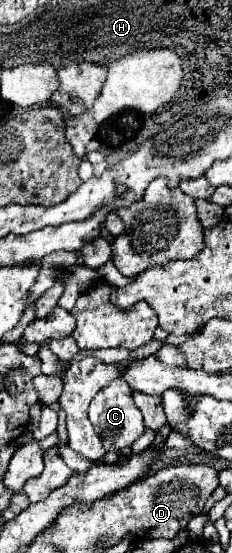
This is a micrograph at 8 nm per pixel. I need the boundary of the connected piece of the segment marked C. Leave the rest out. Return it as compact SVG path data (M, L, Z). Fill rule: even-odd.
M116 379L112 381L108 387L104 387L90 403L90 409L88 409L88 417L94 425L96 431L100 431L100 437L102 437L102 443L108 451L112 449L118 449L118 447L126 447L126 445L132 445L142 433L144 433L144 423L142 423L142 413L140 409L134 405L134 399L132 399L132 391L130 387L126 385L126 381L122 379Z

